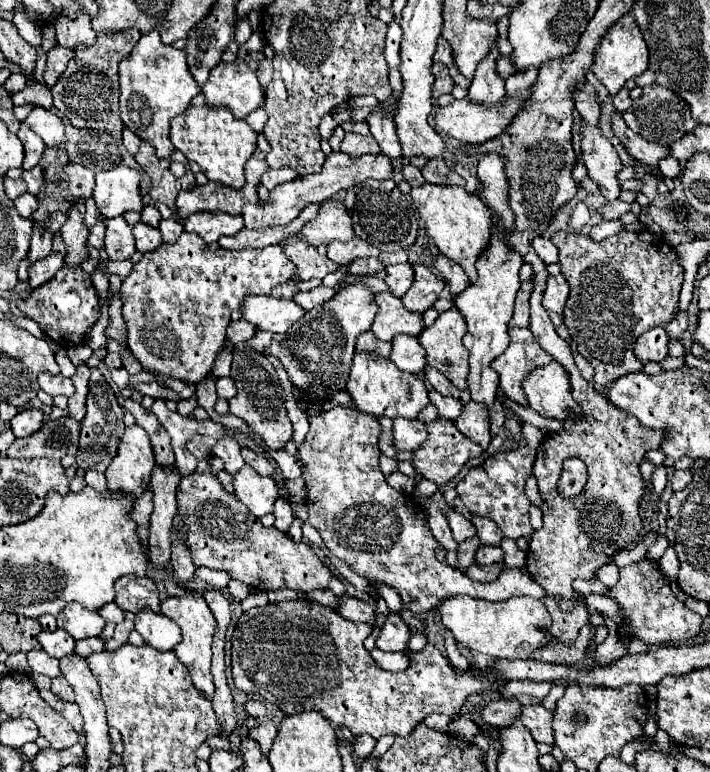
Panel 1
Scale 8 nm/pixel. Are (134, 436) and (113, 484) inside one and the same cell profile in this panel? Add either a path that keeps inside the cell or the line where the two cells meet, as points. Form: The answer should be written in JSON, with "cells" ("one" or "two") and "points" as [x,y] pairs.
{"cells":"one","points":[[129,460]]}

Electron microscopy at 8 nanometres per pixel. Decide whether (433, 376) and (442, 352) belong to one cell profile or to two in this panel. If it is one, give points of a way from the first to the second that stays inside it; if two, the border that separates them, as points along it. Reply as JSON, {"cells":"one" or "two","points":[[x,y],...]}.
{"cells":"two","points":[[427,365],[439,370],[446,378],[450,379],[450,382],[456,388],[460,390],[467,389]]}

